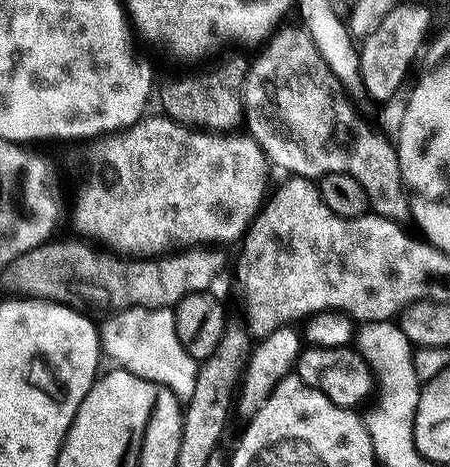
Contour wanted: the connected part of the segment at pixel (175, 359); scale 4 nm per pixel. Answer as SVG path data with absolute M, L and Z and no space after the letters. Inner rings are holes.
M136 306L119 310L100 323L99 333L102 351L108 361L109 358L113 361L110 363L143 380L165 386L179 400L188 400L194 395L199 362L185 351L183 344L179 344L172 309L149 310L146 306Z

